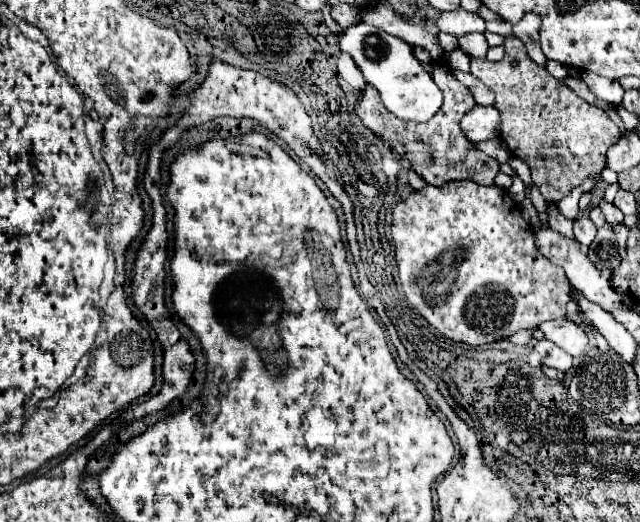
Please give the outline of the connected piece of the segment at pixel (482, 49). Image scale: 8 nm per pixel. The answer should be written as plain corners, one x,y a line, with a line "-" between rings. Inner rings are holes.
472,33
460,39
460,49
468,55
468,57
484,57
488,51
488,43
484,33

